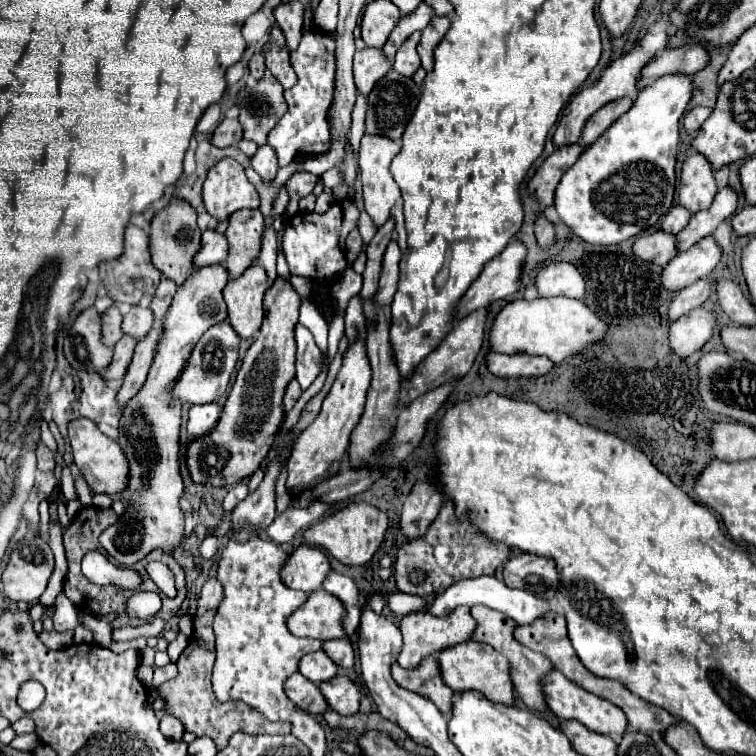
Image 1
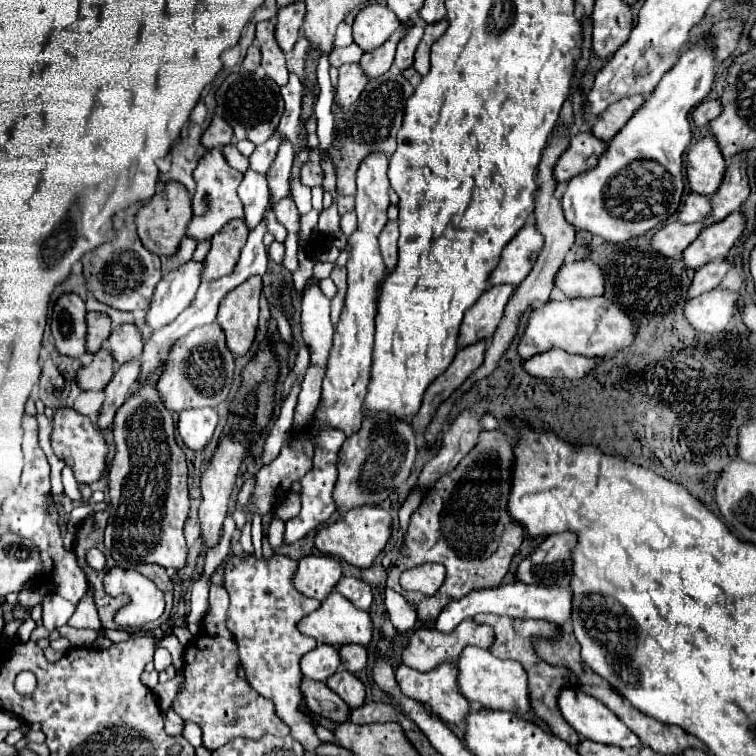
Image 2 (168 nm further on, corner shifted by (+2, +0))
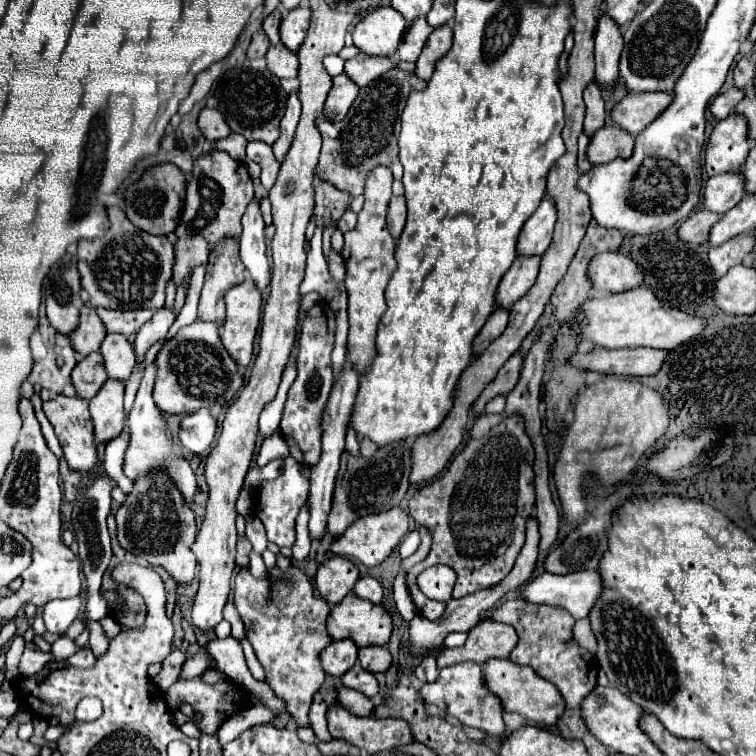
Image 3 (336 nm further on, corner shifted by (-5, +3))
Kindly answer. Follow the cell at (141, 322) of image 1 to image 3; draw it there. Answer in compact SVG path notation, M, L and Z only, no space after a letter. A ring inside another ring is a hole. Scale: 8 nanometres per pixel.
M107 335L101 343L99 353L105 361L105 371L109 379L127 381L135 363L133 363L133 345L125 335Z

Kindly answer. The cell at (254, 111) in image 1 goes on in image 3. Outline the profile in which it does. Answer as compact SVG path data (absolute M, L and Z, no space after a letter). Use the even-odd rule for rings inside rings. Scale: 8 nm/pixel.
M251 67L229 69L217 81L213 95L217 97L219 111L223 113L233 133L241 133L247 141L263 141L267 145L273 145L279 139L279 121L285 111L287 91L273 73L269 73L267 69L255 71ZM245 103L261 103L261 105L245 105Z

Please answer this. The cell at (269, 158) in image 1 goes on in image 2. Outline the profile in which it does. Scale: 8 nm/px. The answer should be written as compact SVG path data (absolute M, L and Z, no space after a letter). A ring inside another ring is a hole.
M248 170L238 188L238 196L244 202L244 218L246 218L248 228L252 230L262 220L268 200L270 200L270 192L266 186L266 174Z

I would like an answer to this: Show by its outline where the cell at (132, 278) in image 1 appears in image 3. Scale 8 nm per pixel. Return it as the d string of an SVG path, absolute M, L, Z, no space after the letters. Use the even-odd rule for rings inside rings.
M111 205L107 207L109 217L109 231L103 237L91 239L91 241L79 241L77 243L77 267L81 273L81 287L89 293L89 305L93 309L105 307L105 309L159 309L165 303L165 285L171 279L173 269L173 245L167 241L165 235L151 235L145 233L133 223L129 223L127 215Z

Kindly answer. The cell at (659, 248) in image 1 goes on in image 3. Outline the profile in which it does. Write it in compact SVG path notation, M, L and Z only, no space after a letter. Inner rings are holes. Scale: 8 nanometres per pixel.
M707 209L695 211L681 227L679 227L679 235L681 239L689 241L689 243L707 243L709 239L709 229L721 219L721 215L711 213Z

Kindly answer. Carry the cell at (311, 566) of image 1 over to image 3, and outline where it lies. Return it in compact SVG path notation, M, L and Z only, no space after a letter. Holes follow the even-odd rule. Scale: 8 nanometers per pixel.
M331 557L319 565L315 575L315 585L321 597L331 607L335 607L337 603L341 603L345 595L351 593L357 579L359 579L359 569L355 567L355 563L349 563L349 559Z

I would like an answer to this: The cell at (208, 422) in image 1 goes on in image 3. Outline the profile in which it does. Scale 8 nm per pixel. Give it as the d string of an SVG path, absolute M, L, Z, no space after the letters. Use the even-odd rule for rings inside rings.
M195 411L193 415L185 415L181 425L179 425L179 441L183 443L185 449L189 449L191 453L197 453L201 455L213 441L215 437L215 431L217 431L217 421L215 417L209 413L209 411Z

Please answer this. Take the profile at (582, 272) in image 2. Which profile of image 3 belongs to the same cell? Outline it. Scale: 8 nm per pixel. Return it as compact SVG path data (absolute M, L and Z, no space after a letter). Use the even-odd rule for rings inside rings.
M599 253L591 261L589 277L597 295L613 295L639 287L645 271L641 265L621 253Z

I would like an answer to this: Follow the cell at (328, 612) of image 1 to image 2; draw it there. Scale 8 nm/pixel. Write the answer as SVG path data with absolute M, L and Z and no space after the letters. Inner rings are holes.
M330 592L326 600L322 600L320 608L314 610L312 614L304 616L298 622L298 630L302 630L302 634L312 636L318 644L334 644L334 646L342 646L342 644L362 644L366 646L372 638L372 620L370 614L364 610L358 610L356 606L352 606L344 596L340 596L338 592Z

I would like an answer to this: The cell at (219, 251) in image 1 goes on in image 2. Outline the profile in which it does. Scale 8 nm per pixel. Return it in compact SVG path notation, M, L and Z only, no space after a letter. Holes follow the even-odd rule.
M188 260L174 272L166 274L154 292L154 304L146 314L146 322L152 328L162 328L170 324L190 302L202 282L204 262Z

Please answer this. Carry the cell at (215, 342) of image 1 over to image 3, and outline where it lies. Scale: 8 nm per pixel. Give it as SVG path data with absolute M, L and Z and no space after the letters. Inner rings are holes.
M195 321L181 327L173 339L163 343L163 349L155 357L157 377L153 387L155 405L169 415L187 415L197 409L211 409L229 403L243 385L243 377L225 351L215 323Z

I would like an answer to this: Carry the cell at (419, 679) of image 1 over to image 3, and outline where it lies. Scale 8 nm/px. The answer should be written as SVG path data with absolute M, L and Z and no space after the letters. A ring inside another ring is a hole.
M461 663L457 667L441 669L439 679L435 683L425 683L421 687L421 697L425 699L425 703L437 705L447 715L453 715L465 727L483 729L493 737L503 737L505 735L501 699L493 691L487 689L483 671L477 663Z

